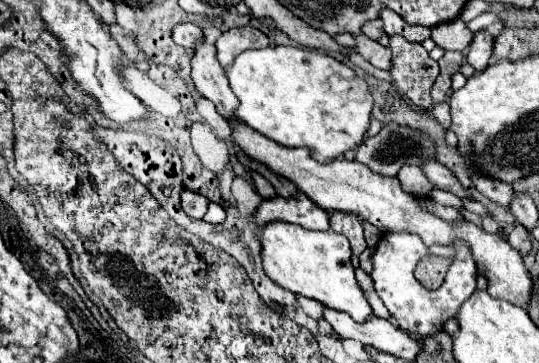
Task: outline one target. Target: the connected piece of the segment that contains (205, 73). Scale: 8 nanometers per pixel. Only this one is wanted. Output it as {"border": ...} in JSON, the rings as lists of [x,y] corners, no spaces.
{"border":[[[199,40],[191,58],[191,68],[193,68],[191,78],[197,92],[207,100],[211,100],[223,118],[227,120],[235,118],[233,112],[239,100],[235,100],[235,94],[229,88],[225,70],[215,58],[215,44],[207,40]]]}

